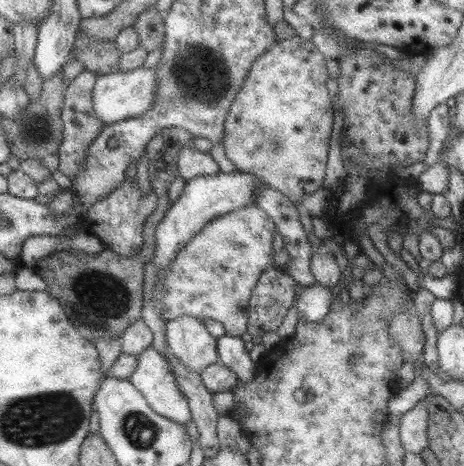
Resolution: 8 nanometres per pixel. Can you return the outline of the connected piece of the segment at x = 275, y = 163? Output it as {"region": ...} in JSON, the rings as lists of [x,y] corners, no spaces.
{"region":[[[298,36],[272,44],[252,63],[223,121],[222,146],[235,169],[259,177],[265,185],[280,191],[298,206],[303,197],[321,187],[325,175],[334,111],[325,86],[325,60],[311,41]]]}

